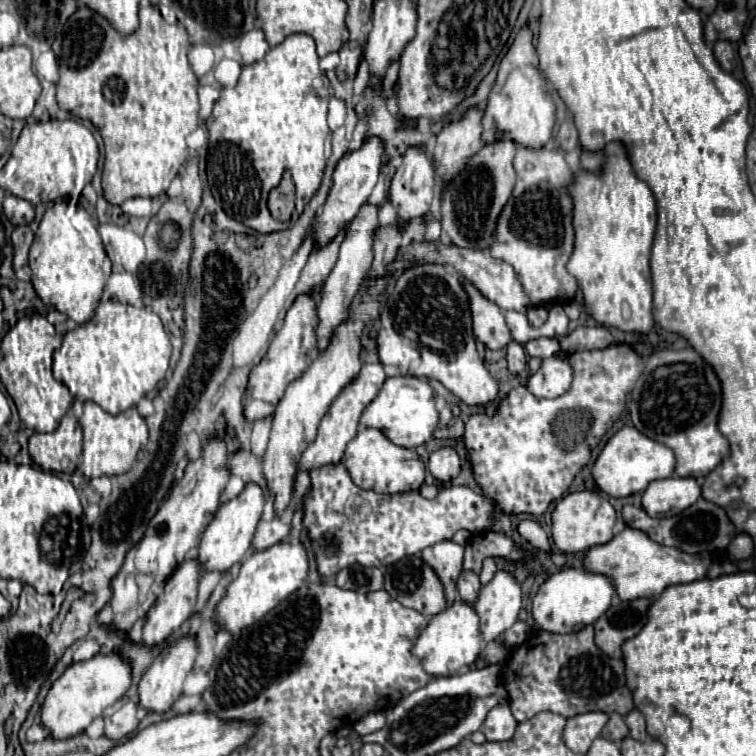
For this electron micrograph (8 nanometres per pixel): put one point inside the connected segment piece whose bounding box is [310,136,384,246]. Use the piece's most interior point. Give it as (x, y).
(357, 173)

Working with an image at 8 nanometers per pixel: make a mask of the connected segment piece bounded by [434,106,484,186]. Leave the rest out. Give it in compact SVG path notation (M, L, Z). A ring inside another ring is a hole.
M480 106L468 108L460 120L444 124L436 136L434 162L438 166L440 186L482 148L482 114L484 108Z

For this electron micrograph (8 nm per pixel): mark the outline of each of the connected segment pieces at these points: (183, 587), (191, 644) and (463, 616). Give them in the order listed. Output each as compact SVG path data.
M184 560L174 574L166 580L166 588L162 592L162 596L154 602L154 606L150 608L148 616L146 616L146 626L144 626L144 638L142 642L148 646L156 646L162 644L176 628L182 626L182 622L192 614L196 598L198 598L198 582L200 582L200 564L198 560Z
M180 636L174 644L164 646L160 650L160 654L152 660L150 668L146 670L146 674L142 676L142 680L138 684L140 704L146 706L146 710L150 710L150 712L166 712L182 696L182 684L184 684L186 674L194 666L196 654L198 654L198 644L196 644L194 636Z
M454 600L452 606L432 616L428 626L422 630L422 634L416 640L414 654L422 660L428 674L448 676L450 672L462 670L466 664L472 664L484 646L486 642L480 634L480 618L476 610L464 600Z

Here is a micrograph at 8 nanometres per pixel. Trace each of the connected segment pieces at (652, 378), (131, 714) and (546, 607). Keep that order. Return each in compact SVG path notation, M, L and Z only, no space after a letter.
M692 348L660 350L648 358L630 396L632 424L652 440L674 450L676 474L702 480L730 456L730 444L718 430L722 388L714 368Z
M124 700L116 708L118 710L110 712L106 716L106 728L104 728L104 734L110 736L112 740L120 740L120 738L132 734L138 726L138 716L136 716L138 702Z
M562 568L544 580L532 600L532 616L536 626L546 632L570 634L582 630L588 624L594 624L612 604L616 590L608 576L588 572L586 568Z

